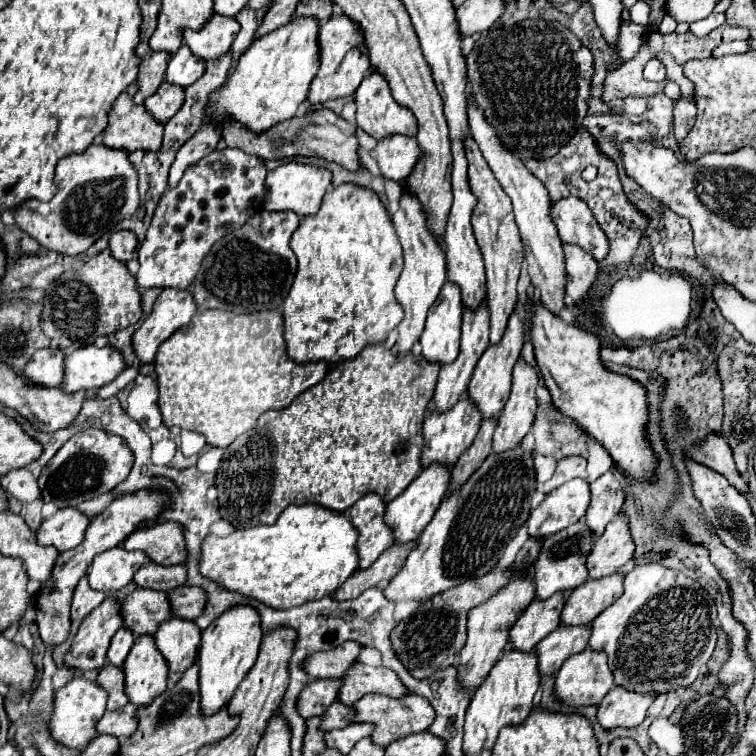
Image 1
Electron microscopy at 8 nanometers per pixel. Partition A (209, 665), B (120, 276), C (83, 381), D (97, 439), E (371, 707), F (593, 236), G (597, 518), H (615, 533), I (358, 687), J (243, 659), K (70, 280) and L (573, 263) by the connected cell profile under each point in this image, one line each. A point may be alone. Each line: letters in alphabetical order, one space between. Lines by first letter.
A J
B K
C
D
E
F
G
H
I
L

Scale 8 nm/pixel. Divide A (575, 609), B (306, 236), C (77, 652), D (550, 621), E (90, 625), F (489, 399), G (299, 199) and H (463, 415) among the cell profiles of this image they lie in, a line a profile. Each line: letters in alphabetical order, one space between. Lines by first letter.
A
B
C E
D
F
G
H

